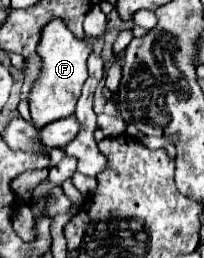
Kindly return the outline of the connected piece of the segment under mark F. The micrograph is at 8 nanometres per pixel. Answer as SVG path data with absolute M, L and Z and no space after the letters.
M54 18L44 26L42 38L38 44L38 56L42 58L42 68L40 68L40 76L38 76L38 80L32 86L30 96L28 96L32 124L36 128L46 126L46 122L54 122L58 118L66 118L66 116L74 114L76 102L78 102L80 92L82 92L82 84L88 78L86 60L92 52L94 52L92 42L76 38L68 30L64 20Z

